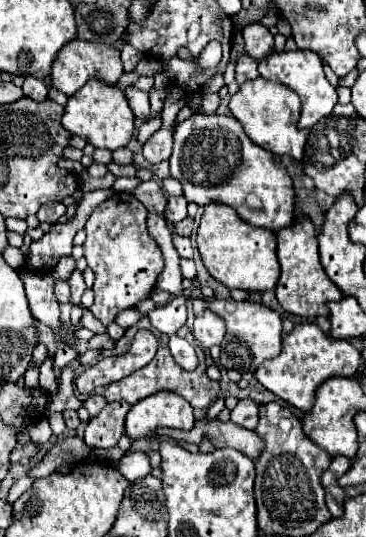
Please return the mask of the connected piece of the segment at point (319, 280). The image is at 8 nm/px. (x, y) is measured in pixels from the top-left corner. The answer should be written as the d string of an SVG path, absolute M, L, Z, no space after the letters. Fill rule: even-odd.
M296 216L294 226L278 230L276 236L278 236L278 262L282 266L282 276L276 284L276 298L280 306L302 318L328 316L330 314L328 302L342 298L342 292L328 278L328 274L320 264L314 224L310 222L308 216Z

